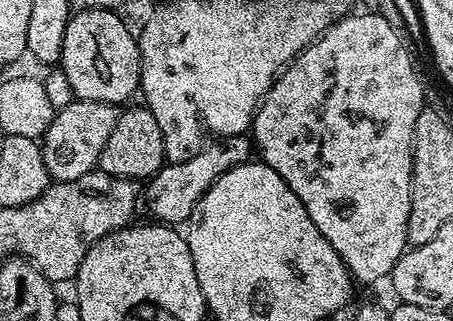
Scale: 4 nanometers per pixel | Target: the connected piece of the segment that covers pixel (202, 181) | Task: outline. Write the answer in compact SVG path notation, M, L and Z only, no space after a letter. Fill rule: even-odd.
M248 135L224 136L213 140L203 150L198 149L187 160L166 163L148 179L147 188L143 190L143 202L154 215L156 221L169 226L179 226L186 223L195 209L196 202L203 197L209 188L223 173L227 173L237 165L250 161L253 152L253 142Z

